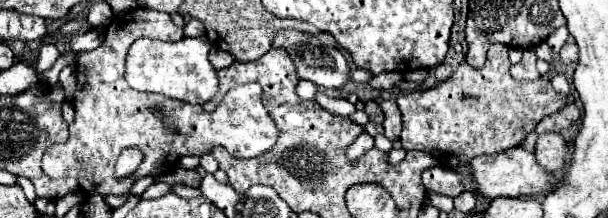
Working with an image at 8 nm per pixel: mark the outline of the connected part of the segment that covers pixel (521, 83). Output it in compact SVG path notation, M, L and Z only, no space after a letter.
M492 44L484 68L476 70L464 62L448 80L430 90L402 94L396 102L404 126L402 148L430 152L440 166L454 168L462 176L462 186L476 194L470 160L520 146L544 116L566 106L566 96L558 94L544 76L538 80L514 80L510 76L508 46Z

